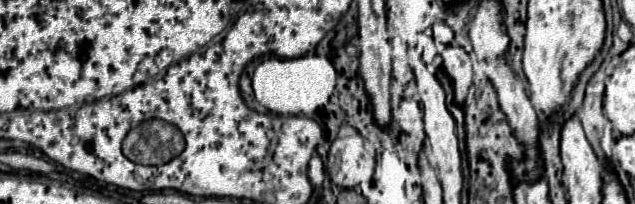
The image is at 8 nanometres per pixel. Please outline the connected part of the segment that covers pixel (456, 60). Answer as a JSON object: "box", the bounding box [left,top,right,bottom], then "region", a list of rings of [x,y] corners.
{"box":[441,48,473,106],"region":[[[447,48],[443,50],[441,56],[443,56],[443,70],[453,84],[453,92],[455,92],[453,102],[457,106],[463,106],[473,80],[469,54],[463,48]]]}

